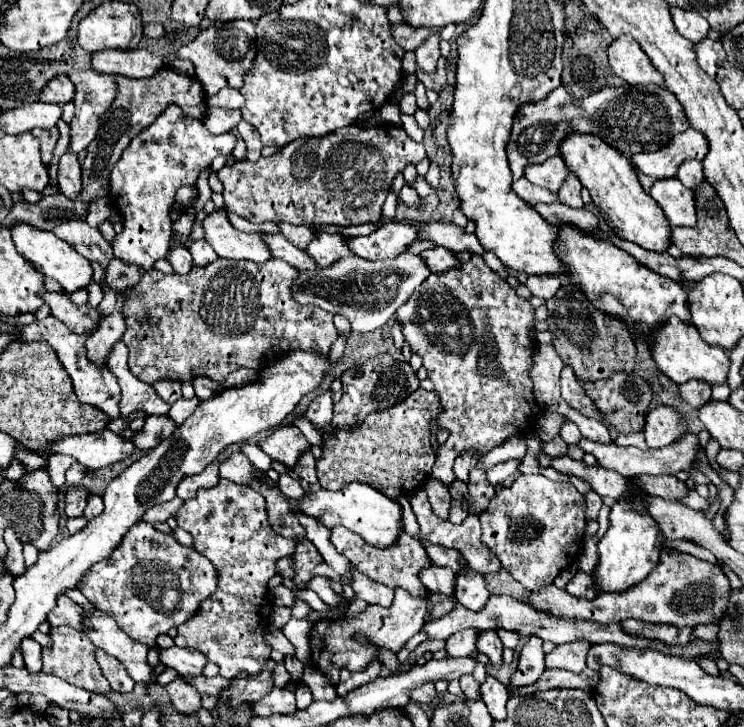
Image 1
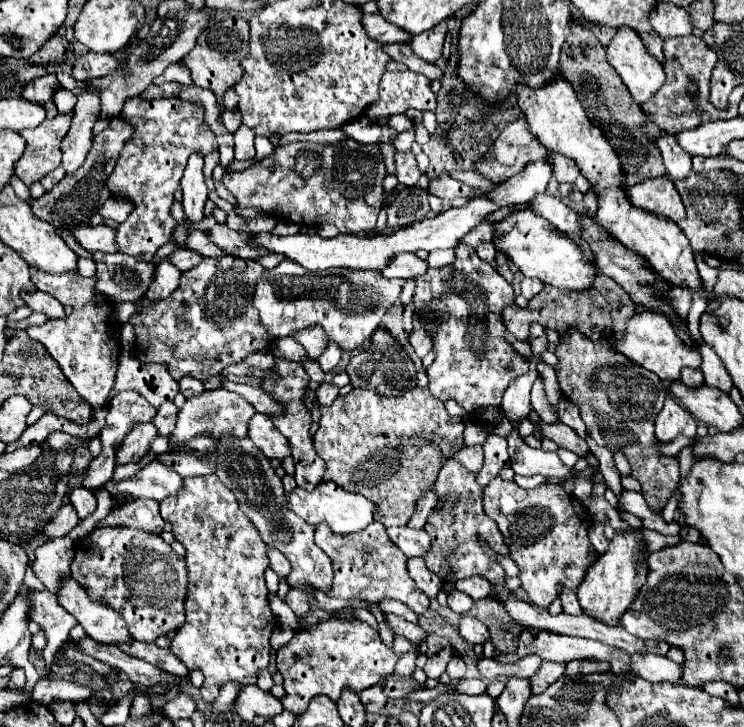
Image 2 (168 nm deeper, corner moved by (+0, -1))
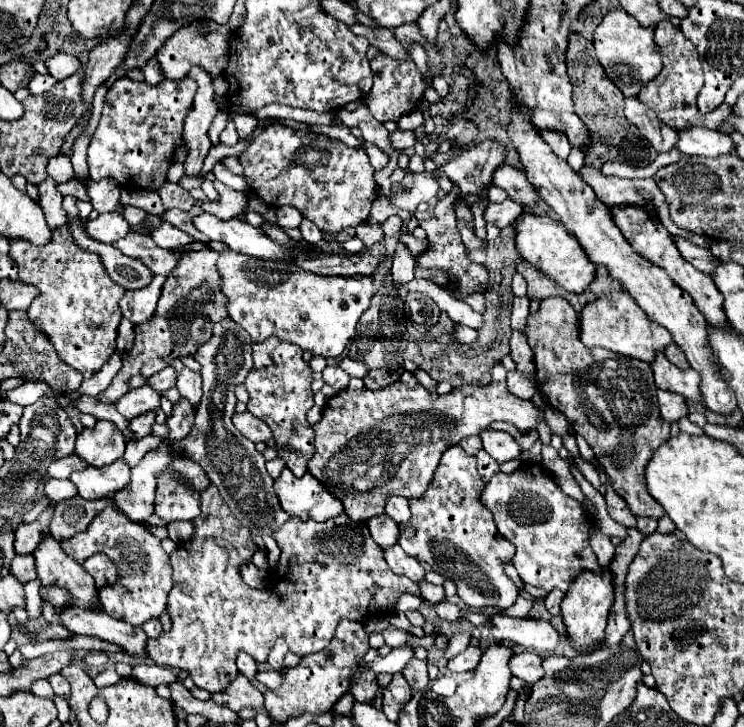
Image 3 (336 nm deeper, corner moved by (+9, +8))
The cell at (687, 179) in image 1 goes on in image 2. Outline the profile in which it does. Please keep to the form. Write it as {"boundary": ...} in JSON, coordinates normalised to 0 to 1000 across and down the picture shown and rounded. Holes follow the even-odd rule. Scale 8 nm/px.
{"boundary":[[[891,182],[888,187],[883,187],[883,201],[902,248],[915,248],[915,242],[923,242],[929,237],[929,212],[913,201],[910,187]]]}

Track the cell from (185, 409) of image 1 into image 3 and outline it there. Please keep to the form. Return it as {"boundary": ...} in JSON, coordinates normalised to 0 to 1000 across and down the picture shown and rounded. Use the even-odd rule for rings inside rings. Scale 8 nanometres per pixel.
{"boundary":[[[196,565],[194,571],[185,571],[185,574],[180,574],[175,579],[175,587],[177,587],[177,593],[183,596],[185,604],[202,598],[204,585],[207,585],[207,576],[210,576],[210,565]]]}

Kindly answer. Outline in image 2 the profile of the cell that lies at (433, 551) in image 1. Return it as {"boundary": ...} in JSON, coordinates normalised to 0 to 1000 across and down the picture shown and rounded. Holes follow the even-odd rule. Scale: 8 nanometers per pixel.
{"boundary":[[[539,724],[539,726],[523,726],[520,735],[526,746],[534,748],[534,754],[539,754],[544,765],[566,765],[569,759],[577,757],[577,735],[571,735],[569,729]]]}

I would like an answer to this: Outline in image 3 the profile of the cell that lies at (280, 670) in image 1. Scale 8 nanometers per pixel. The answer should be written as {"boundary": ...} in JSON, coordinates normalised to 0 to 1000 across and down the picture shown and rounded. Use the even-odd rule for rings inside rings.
{"boundary":[[[320,898],[320,906],[317,906],[317,915],[320,915],[320,923],[333,931],[333,934],[341,934],[344,926],[347,926],[347,917],[344,917],[344,909],[331,901],[331,898]]]}

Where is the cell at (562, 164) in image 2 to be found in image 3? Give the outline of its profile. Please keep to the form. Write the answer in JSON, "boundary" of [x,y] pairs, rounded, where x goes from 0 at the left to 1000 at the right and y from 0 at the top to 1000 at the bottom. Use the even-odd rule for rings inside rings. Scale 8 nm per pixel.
{"boundary":[[[734,177],[734,180],[728,180],[726,188],[731,191],[731,197],[739,199],[742,210],[745,210],[747,216],[753,216],[753,219],[763,219],[766,197],[763,197],[763,191],[761,191],[753,180],[737,180],[737,177]]]}

